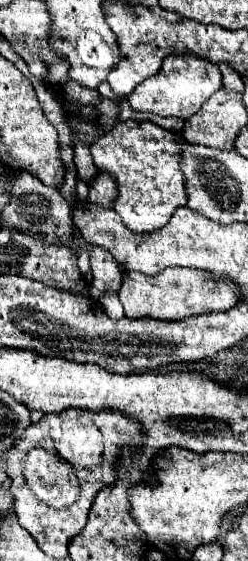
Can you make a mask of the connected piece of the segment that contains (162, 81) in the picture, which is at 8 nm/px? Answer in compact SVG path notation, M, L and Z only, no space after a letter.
M185 53L185 55L167 55L163 59L163 67L157 75L139 83L129 95L127 101L133 111L149 111L163 117L179 117L189 119L195 115L201 105L221 87L221 73L219 67L203 57Z

